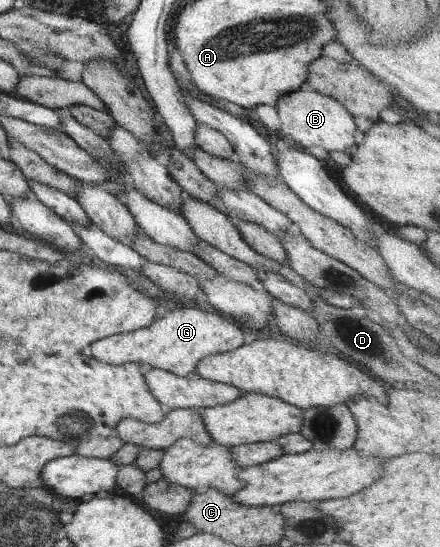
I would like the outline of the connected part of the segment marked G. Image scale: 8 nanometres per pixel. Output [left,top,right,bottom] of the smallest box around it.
[87,306,246,377]

